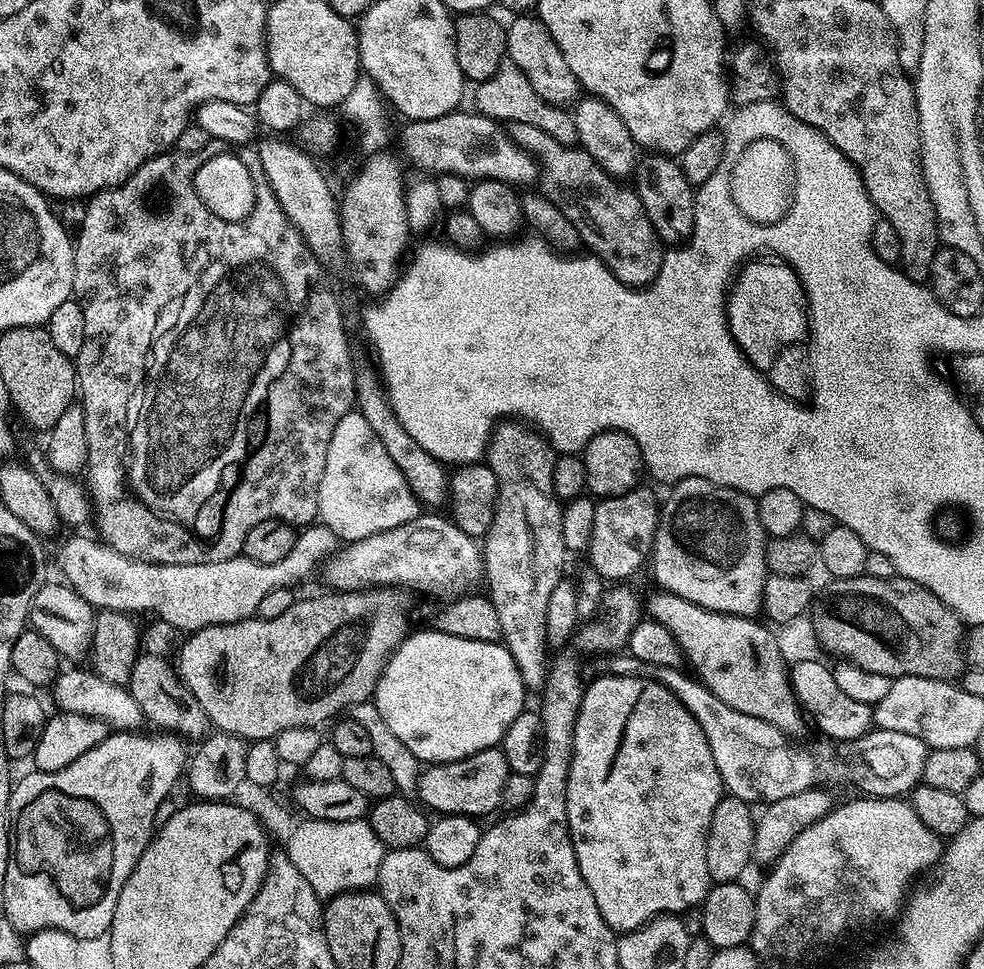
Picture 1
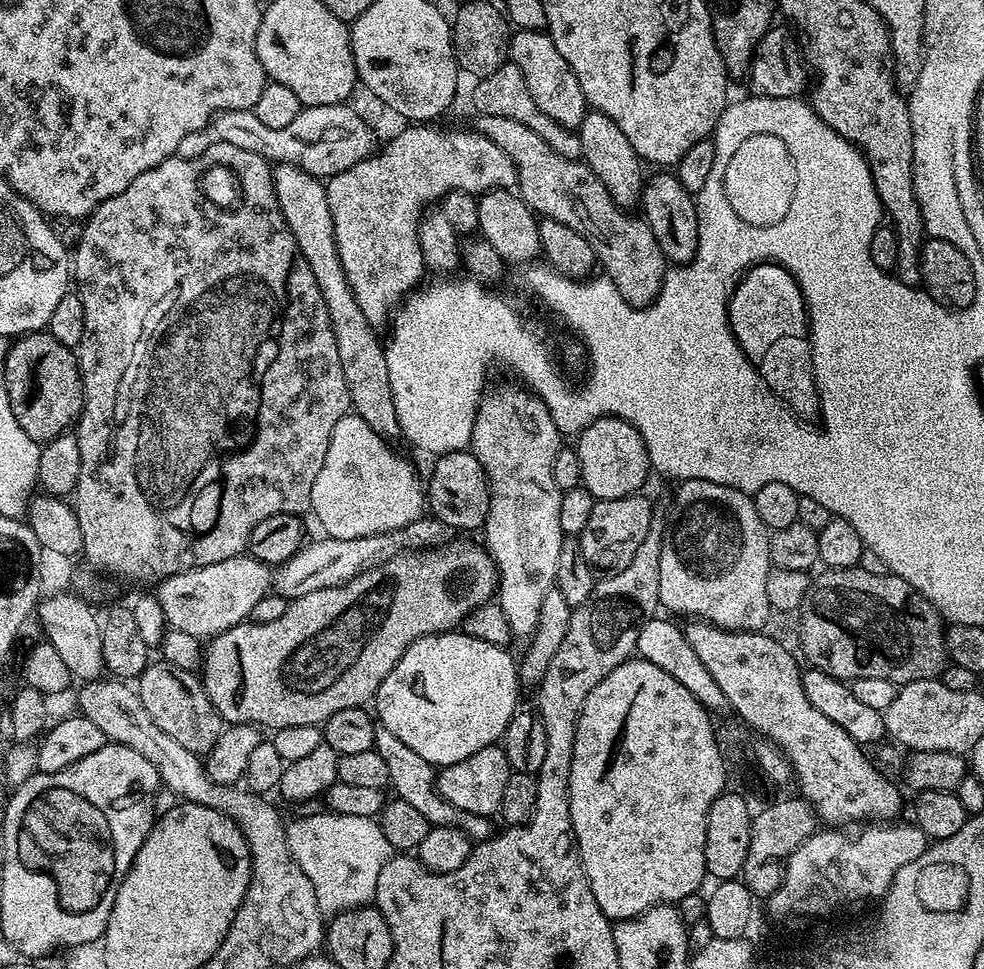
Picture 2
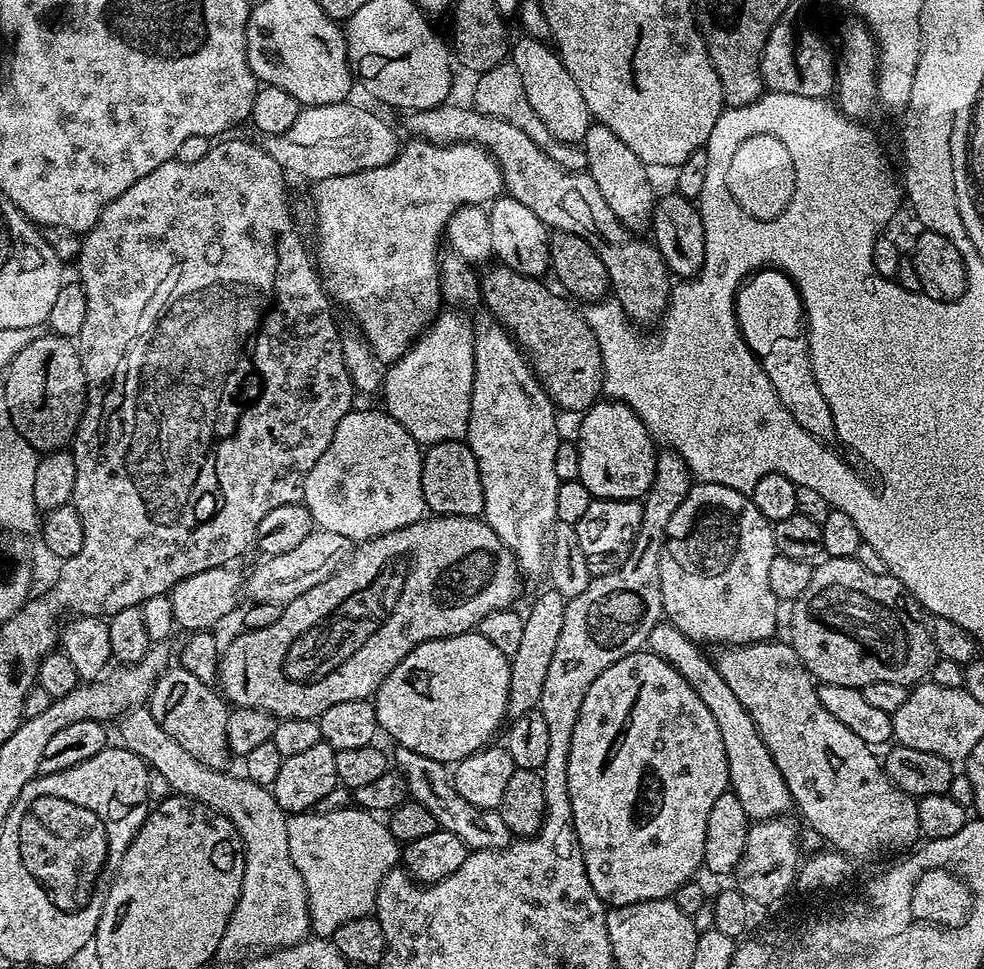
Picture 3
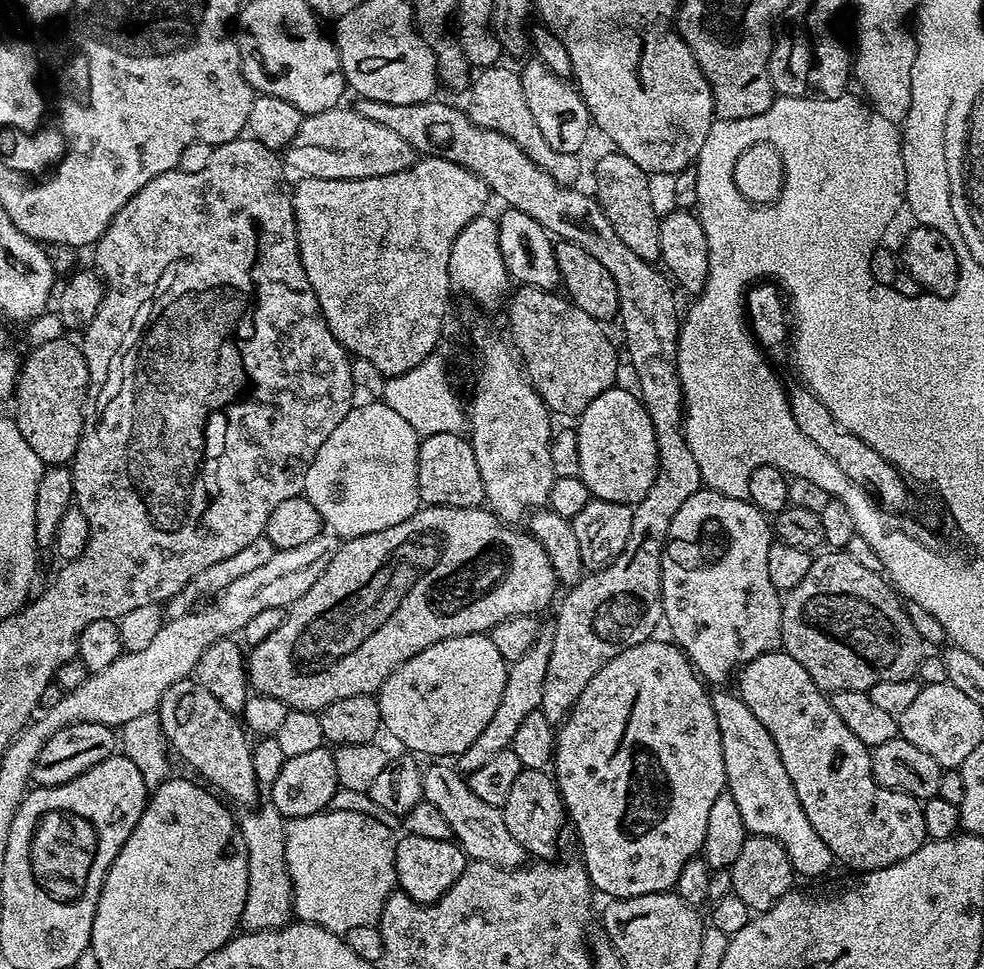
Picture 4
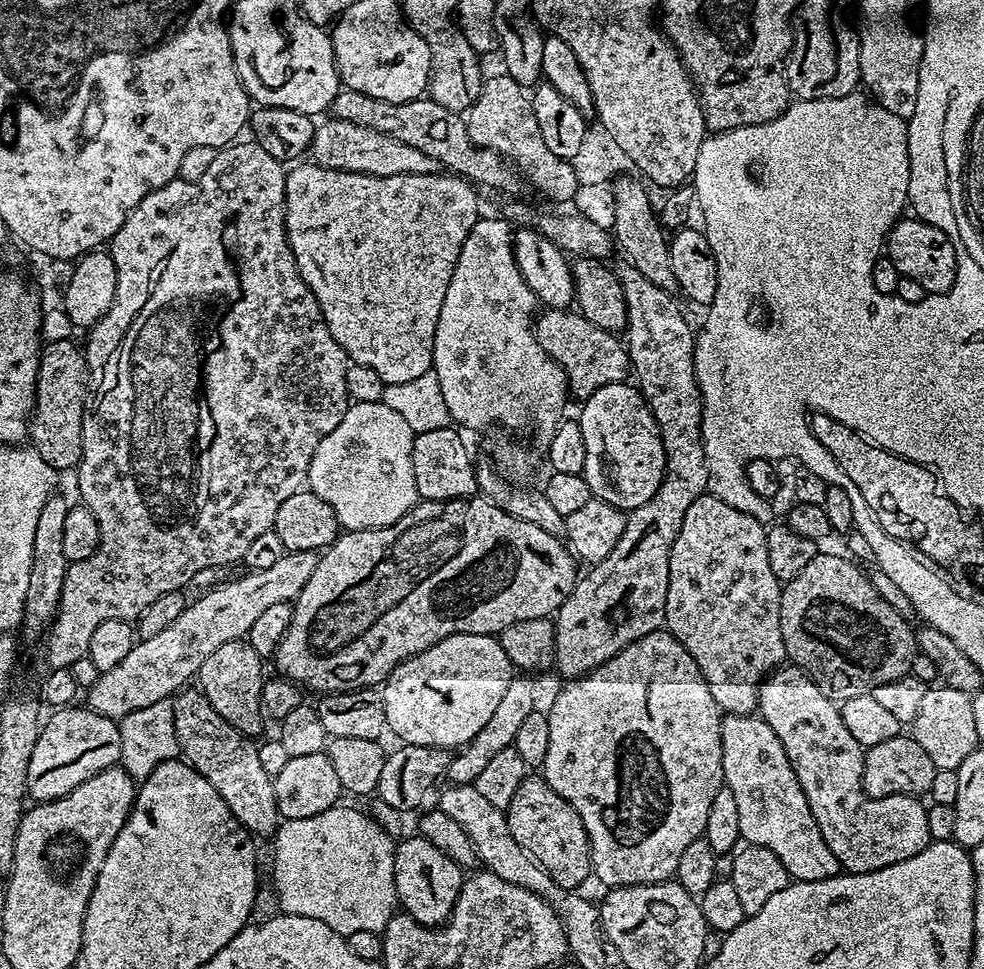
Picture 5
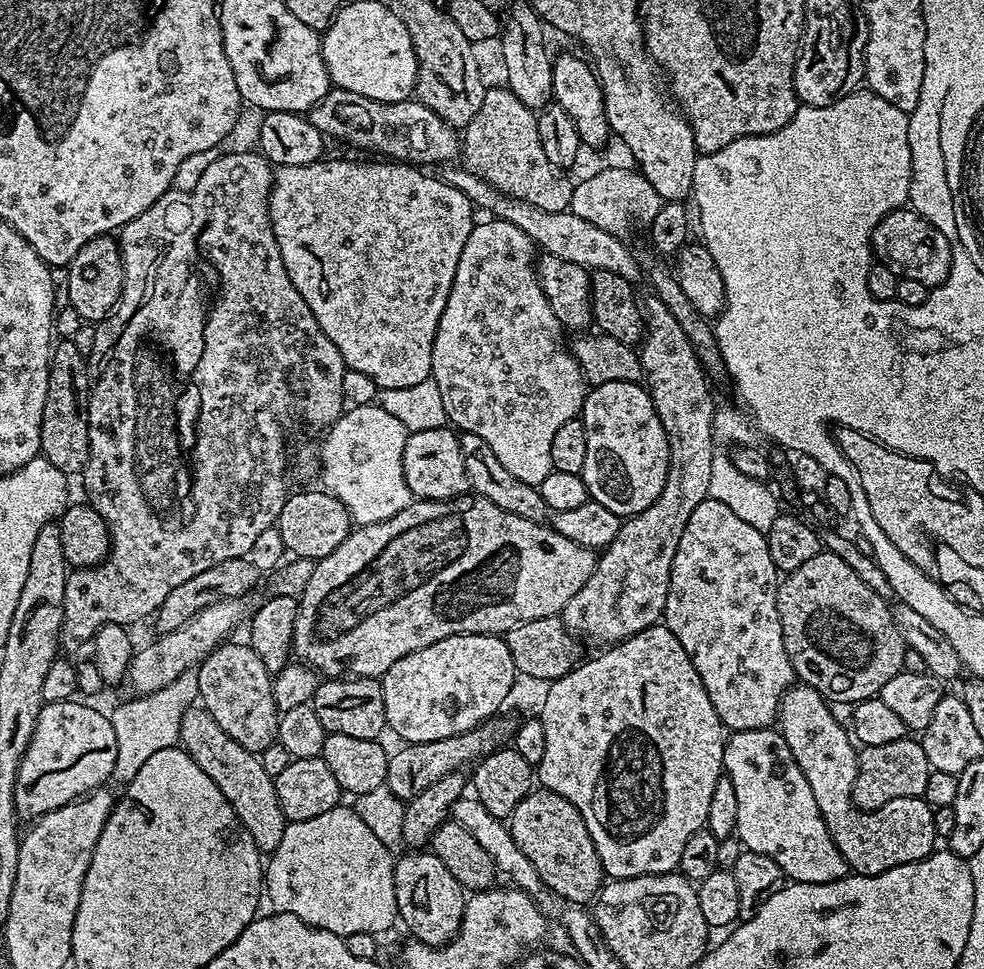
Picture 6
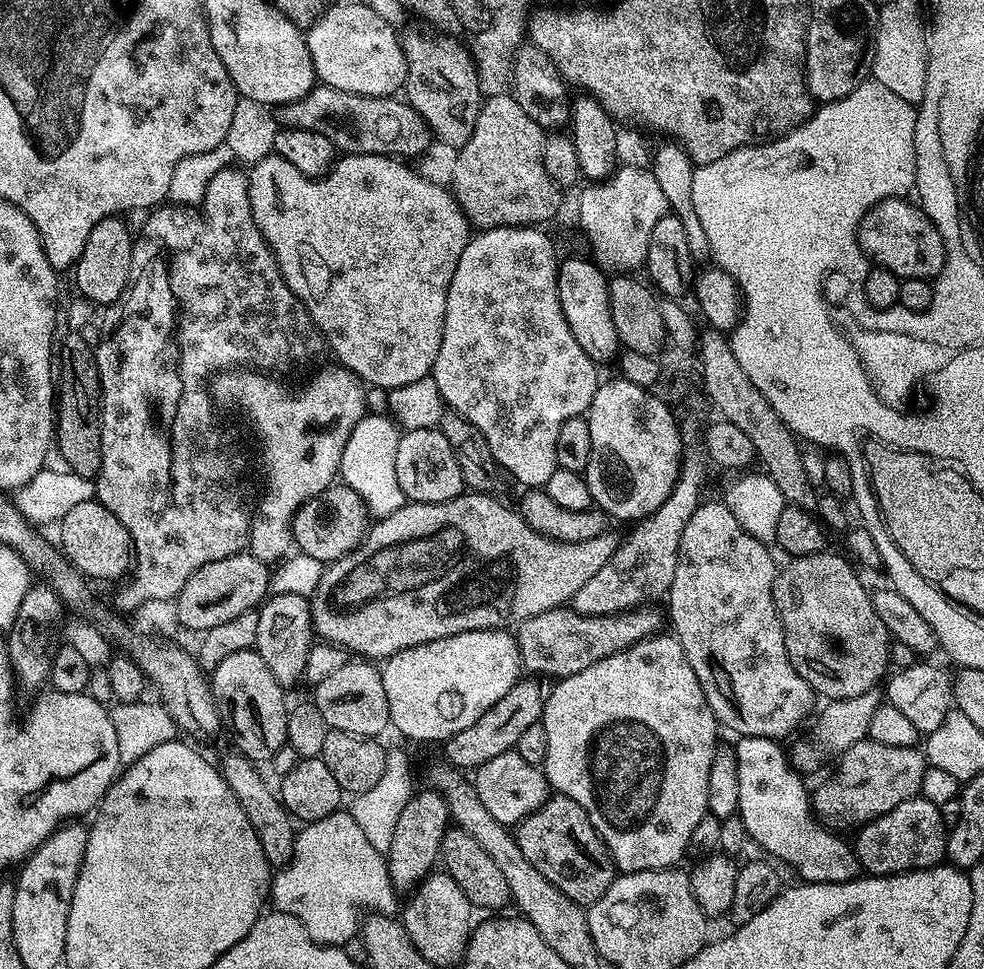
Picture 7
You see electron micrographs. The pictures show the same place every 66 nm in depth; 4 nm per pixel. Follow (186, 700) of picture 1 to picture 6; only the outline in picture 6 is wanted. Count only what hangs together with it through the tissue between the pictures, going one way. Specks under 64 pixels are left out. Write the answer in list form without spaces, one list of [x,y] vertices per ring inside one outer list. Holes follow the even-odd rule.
[[[196,704],[191,705],[181,718],[180,742],[184,750],[194,758],[194,762],[206,771],[211,781],[222,791],[231,808],[238,814],[242,826],[250,830],[250,838],[254,838],[261,853],[275,852],[290,821],[282,814],[275,779],[266,774],[259,755],[239,746],[214,722],[208,711]]]

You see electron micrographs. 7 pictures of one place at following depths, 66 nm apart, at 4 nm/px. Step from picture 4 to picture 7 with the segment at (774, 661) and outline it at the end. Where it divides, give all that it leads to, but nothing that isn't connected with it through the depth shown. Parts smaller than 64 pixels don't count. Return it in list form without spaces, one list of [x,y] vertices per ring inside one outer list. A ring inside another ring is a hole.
[[[923,798],[907,800],[906,802],[902,802],[902,806],[894,806],[894,810],[882,814],[876,820],[869,820],[868,823],[863,825],[863,827],[861,827],[857,832],[860,833],[857,834],[856,840],[854,839],[854,851],[856,857],[858,858],[861,869],[863,869],[865,873],[874,876],[895,876],[898,872],[913,872],[916,868],[935,868],[937,864],[941,863],[941,861],[945,859],[948,850],[948,832],[946,831],[946,825],[939,807],[934,802],[930,802]]]

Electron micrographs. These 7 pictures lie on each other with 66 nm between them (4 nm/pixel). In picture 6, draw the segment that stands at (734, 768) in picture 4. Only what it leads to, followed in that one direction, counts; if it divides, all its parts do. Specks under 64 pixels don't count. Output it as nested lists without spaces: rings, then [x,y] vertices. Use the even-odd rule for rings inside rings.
[[[770,727],[732,732],[724,741],[724,772],[734,786],[734,795],[738,797],[738,822],[734,835],[747,851],[772,858],[785,877],[797,884],[825,884],[849,875],[846,858],[842,858],[834,838],[830,838],[830,830],[818,810],[818,802],[814,802],[814,790],[810,790],[806,774],[802,774],[780,731]]]

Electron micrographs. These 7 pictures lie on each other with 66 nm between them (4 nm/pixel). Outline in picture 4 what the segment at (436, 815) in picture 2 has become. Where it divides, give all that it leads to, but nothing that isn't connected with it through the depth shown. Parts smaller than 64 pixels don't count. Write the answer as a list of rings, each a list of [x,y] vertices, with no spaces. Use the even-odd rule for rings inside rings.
[[[432,762],[429,764],[432,765],[429,768],[427,765],[423,769],[423,799],[430,801],[434,806],[438,806],[439,812],[442,813],[442,818],[446,818],[446,822],[450,826],[452,836],[463,852],[468,855],[469,861],[481,860],[482,862],[490,862],[499,868],[521,867],[525,863],[526,853],[522,842],[517,842],[514,839],[514,834],[510,834],[510,829],[506,827],[506,818],[504,817],[503,811],[495,804],[482,802],[482,798],[478,798],[478,794],[474,794],[474,790],[470,790],[467,779],[451,763]]]

